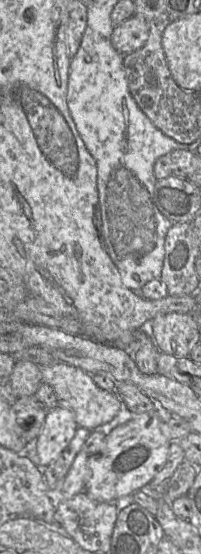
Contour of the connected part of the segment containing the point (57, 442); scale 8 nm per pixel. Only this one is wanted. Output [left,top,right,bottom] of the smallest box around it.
[27,405,77,468]

